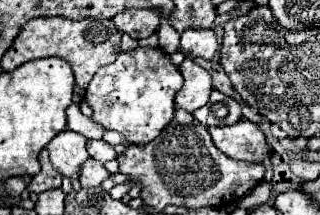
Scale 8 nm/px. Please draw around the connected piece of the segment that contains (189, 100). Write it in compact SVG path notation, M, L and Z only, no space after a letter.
M185 58L181 64L181 74L185 78L185 84L181 92L175 98L175 108L183 108L189 114L193 114L197 108L205 106L211 94L211 76L205 68L197 66L191 58Z

